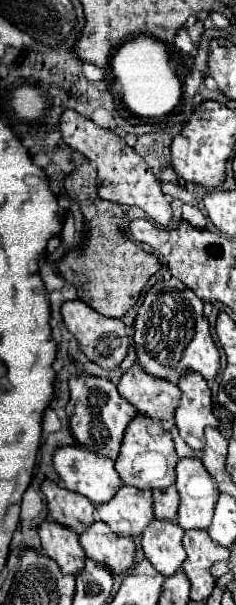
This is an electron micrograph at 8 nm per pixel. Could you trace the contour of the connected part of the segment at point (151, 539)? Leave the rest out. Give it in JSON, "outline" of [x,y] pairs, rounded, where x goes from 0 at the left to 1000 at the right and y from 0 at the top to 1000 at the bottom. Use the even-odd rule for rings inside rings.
{"outline":[[[648,858],[597,888],[614,921],[682,950],[733,950],[784,927],[784,907],[767,898],[775,874],[733,858]]]}

